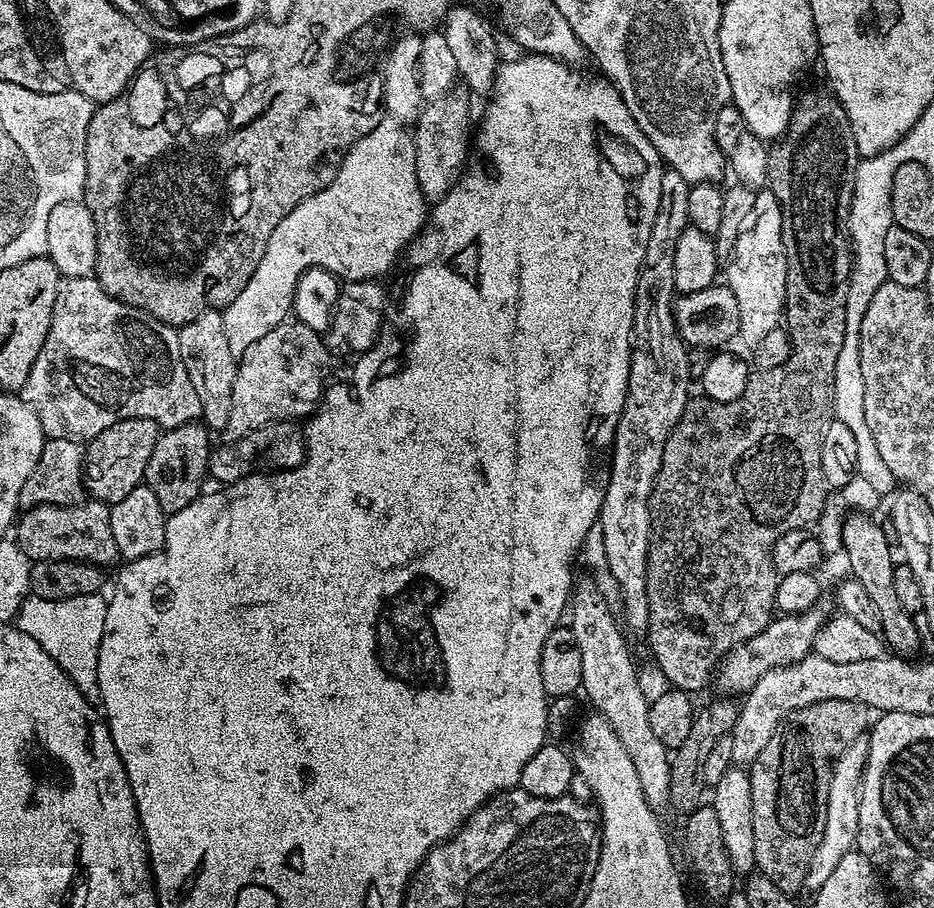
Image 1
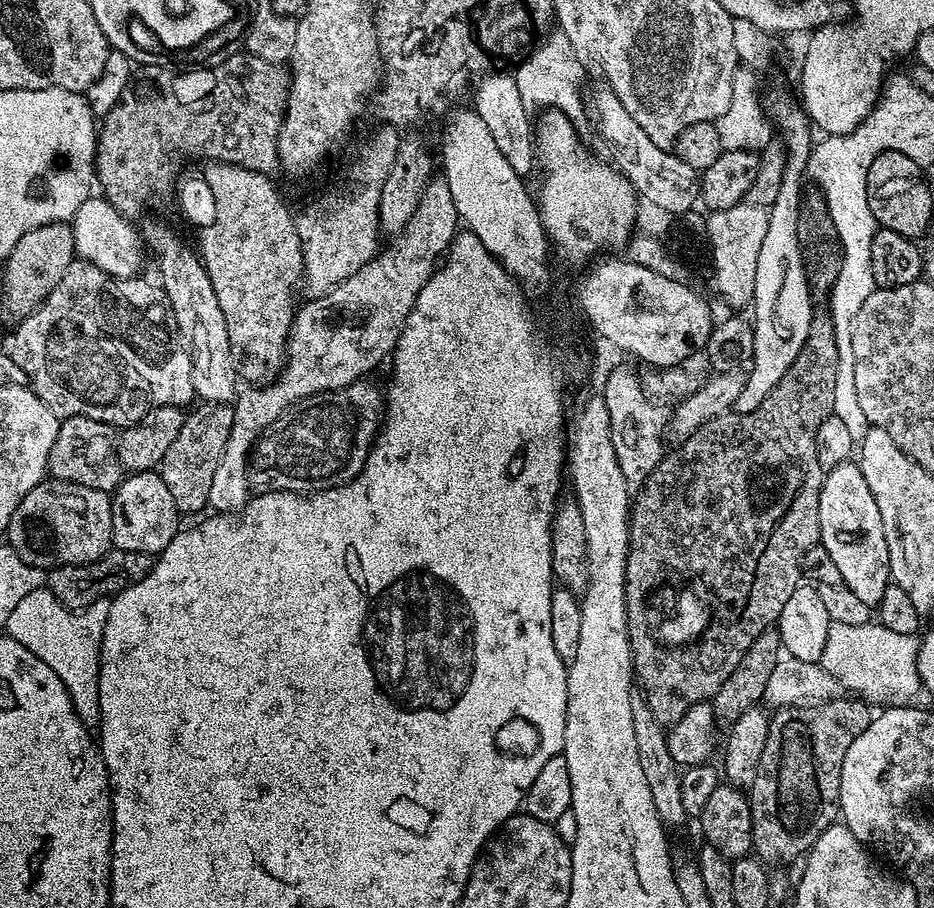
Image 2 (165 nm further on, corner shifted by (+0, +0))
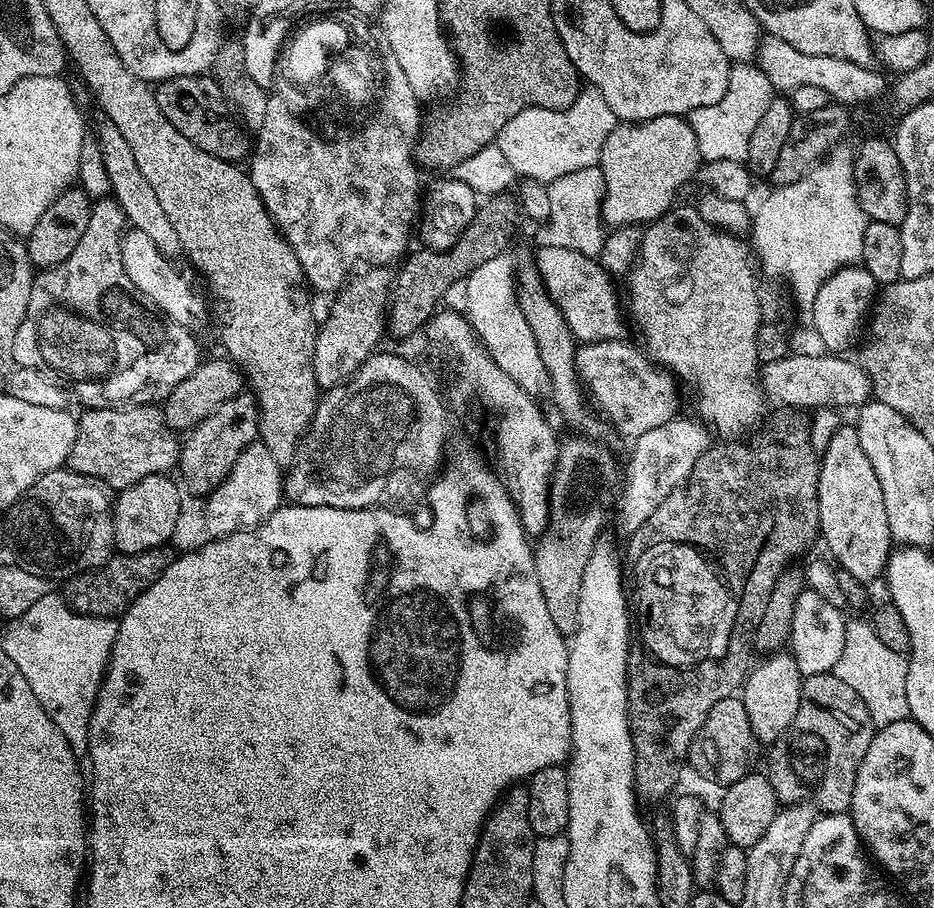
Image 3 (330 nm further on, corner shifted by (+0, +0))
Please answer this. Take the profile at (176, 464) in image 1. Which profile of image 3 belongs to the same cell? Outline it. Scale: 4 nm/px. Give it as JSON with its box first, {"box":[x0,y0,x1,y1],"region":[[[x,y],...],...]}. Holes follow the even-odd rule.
{"box":[178,390,260,497],"region":[[[241,390],[236,396],[222,402],[218,410],[210,414],[210,418],[189,431],[185,435],[188,437],[179,445],[178,469],[183,487],[195,496],[207,497],[228,477],[238,454],[245,452],[249,444],[257,439],[259,430],[260,409],[251,391]]]}

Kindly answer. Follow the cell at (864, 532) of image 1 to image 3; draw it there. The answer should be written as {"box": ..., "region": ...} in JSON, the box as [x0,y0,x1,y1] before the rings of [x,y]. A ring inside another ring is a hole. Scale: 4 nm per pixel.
{"box":[818,426,894,582],"region":[[[842,426],[834,438],[830,438],[830,446],[826,446],[820,460],[818,502],[820,536],[832,551],[831,559],[854,578],[872,582],[879,572],[881,575],[887,569],[894,541],[890,522],[886,522],[882,486],[878,486],[878,474],[874,474],[874,466],[870,466],[866,450],[862,450],[859,427]]]}

